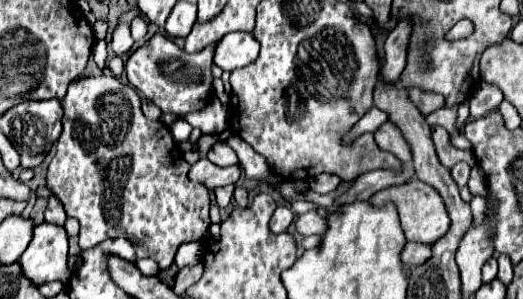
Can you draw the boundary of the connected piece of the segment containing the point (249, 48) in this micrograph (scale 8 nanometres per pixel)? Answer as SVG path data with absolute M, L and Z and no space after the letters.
M234 31L222 37L222 41L218 41L214 63L222 71L234 71L250 65L254 59L258 59L258 53L260 53L260 45L252 37L252 33Z

